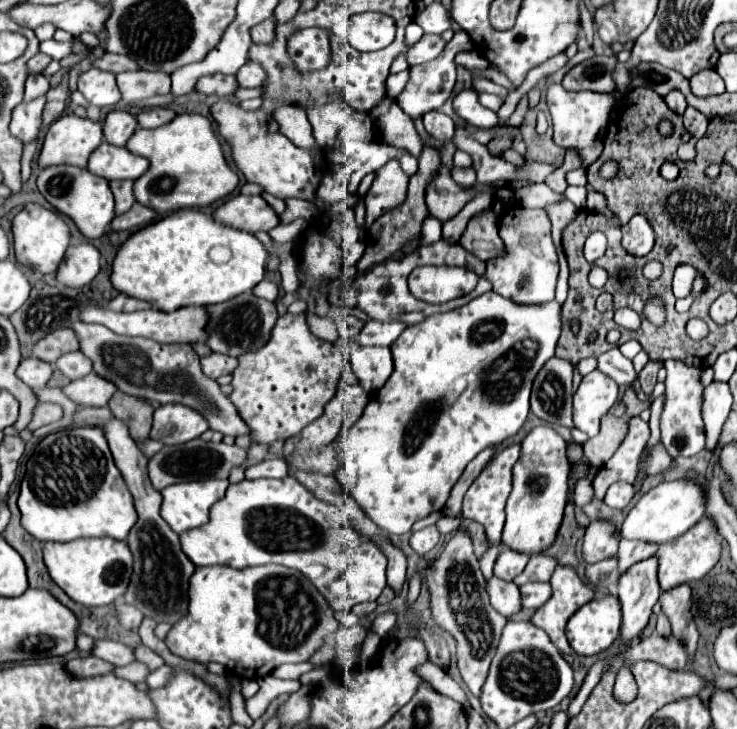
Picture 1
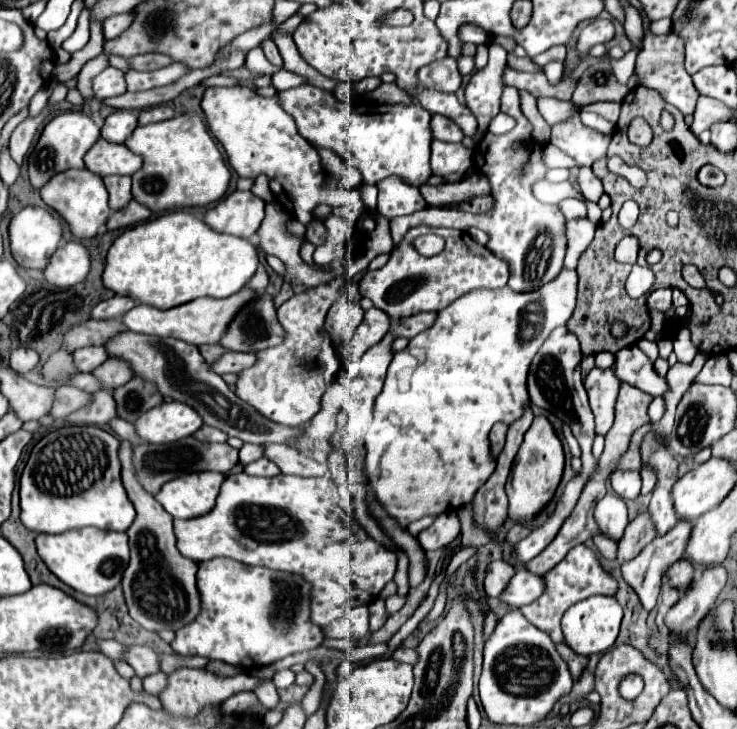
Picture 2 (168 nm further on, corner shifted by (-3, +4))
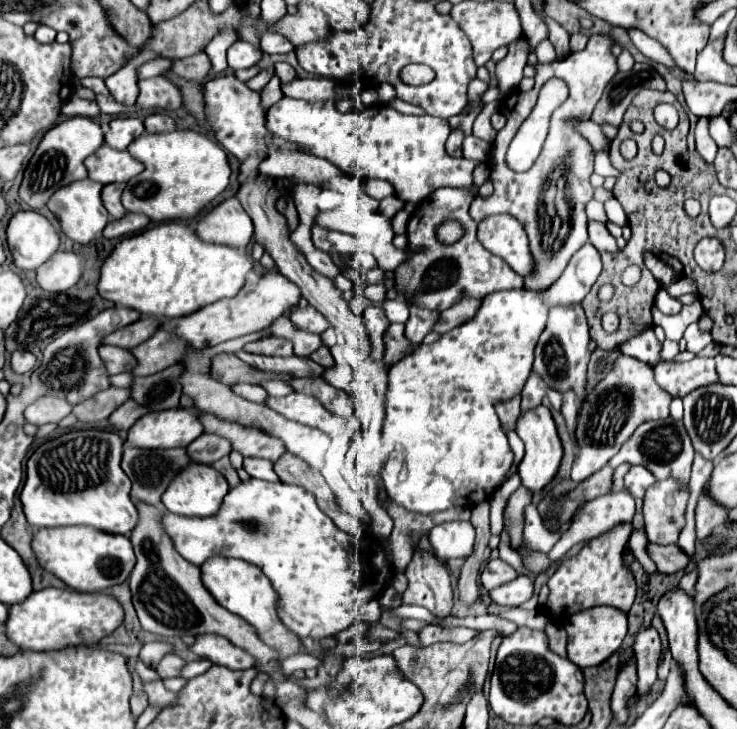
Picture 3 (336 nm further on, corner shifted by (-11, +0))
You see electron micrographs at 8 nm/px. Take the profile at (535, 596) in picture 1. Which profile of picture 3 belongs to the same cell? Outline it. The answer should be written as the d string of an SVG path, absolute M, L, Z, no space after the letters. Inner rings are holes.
M517 576L515 580L501 584L499 588L493 588L487 594L499 606L521 606L533 596L533 582L527 576Z

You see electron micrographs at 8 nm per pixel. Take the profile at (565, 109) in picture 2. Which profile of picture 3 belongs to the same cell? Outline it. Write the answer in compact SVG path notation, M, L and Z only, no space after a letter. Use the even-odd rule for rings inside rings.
M585 120L579 126L579 132L583 138L587 138L591 142L591 146L595 148L595 152L603 152L605 148L609 148L609 140L605 136L605 132L601 130L599 124L595 124L593 120Z

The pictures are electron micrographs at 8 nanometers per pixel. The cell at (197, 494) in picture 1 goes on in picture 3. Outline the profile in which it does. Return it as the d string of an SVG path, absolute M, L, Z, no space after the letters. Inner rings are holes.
M189 464L171 480L163 504L169 512L181 516L213 516L227 492L225 476L213 466Z

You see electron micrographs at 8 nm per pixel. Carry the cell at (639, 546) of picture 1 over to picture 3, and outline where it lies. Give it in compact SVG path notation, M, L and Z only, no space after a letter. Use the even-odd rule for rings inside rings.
M669 416L663 420L643 422L633 432L633 436L621 446L621 450L609 460L609 466L617 468L619 464L641 464L647 470L651 470L657 480L665 480L667 476L675 476L679 482L687 482L689 472L691 472L693 454L695 454L695 450L693 450L691 438L689 438L683 422Z

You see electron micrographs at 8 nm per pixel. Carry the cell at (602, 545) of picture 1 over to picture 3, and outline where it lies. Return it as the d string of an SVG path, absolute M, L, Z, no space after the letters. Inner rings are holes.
M627 490L597 496L595 500L585 502L583 508L577 510L571 528L563 532L559 542L547 552L547 558L559 560L575 544L587 542L603 534L605 530L613 528L613 524L631 522L633 514L635 514L635 500Z

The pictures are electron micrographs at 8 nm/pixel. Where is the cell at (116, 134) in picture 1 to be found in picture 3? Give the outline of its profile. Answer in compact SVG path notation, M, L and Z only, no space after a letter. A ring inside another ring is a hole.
M115 118L105 134L105 144L115 150L127 150L127 146L145 132L141 118Z

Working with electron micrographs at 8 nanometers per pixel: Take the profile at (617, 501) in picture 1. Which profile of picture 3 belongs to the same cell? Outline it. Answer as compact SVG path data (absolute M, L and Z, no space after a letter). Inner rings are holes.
M631 466L625 474L625 490L635 498L643 498L643 492L655 482L655 476L643 466Z

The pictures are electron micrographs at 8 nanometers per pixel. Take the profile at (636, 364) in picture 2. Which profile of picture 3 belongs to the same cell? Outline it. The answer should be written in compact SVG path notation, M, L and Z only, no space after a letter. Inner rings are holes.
M697 356L691 362L661 362L655 366L655 380L671 396L687 396L703 384L717 382L715 360L707 356Z

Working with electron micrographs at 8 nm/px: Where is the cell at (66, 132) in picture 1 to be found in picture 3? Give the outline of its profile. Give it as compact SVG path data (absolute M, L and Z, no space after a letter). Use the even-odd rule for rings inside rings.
M65 118L63 122L55 124L51 130L45 132L43 140L39 142L35 154L31 156L25 172L23 182L19 186L19 198L29 204L33 210L39 210L47 204L51 194L75 180L87 178L87 168L83 160L93 154L103 144L103 132L93 118Z

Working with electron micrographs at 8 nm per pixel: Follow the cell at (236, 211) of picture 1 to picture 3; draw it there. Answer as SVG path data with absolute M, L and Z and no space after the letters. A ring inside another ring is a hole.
M229 198L207 212L195 226L203 242L245 248L253 238L253 222L237 198Z

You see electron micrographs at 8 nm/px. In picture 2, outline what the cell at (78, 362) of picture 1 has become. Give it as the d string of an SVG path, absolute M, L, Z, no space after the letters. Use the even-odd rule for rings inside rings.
M89 346L79 348L73 352L73 364L79 372L93 372L97 366L101 366L107 360L107 352L103 352L103 346Z

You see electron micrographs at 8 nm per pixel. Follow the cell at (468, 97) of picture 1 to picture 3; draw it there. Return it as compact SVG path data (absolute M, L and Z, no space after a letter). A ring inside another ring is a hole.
M523 36L509 44L509 54L505 56L505 60L497 64L497 80L501 96L507 96L507 92L513 92L519 86L525 68L523 64L527 64L527 54L529 54L529 44Z

